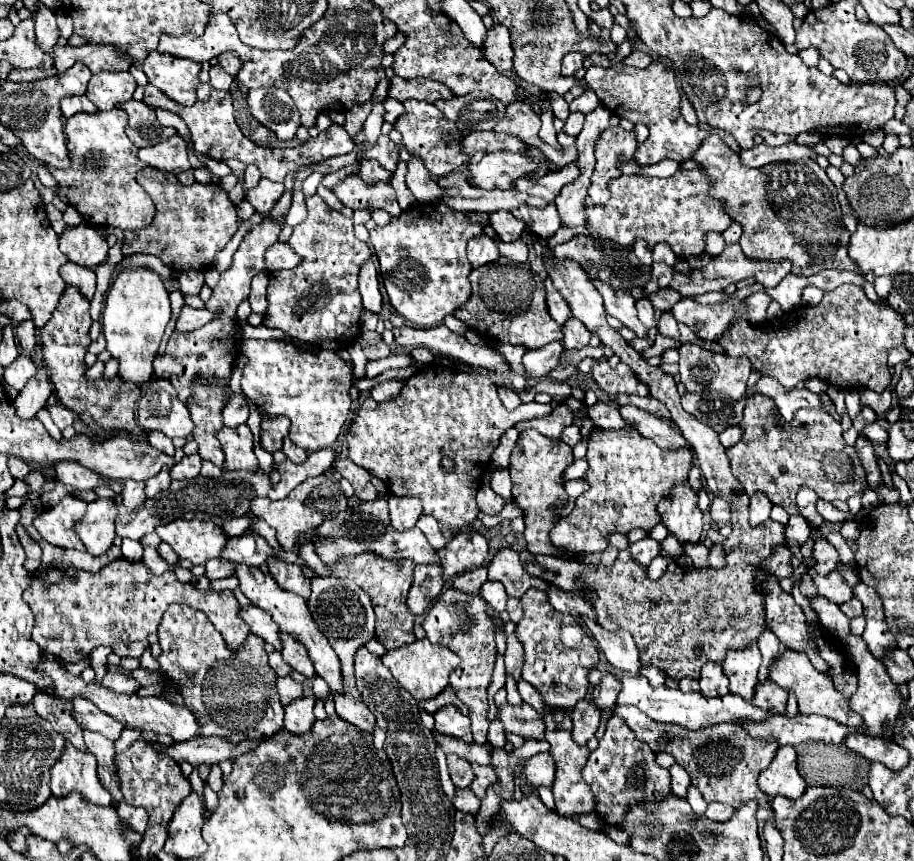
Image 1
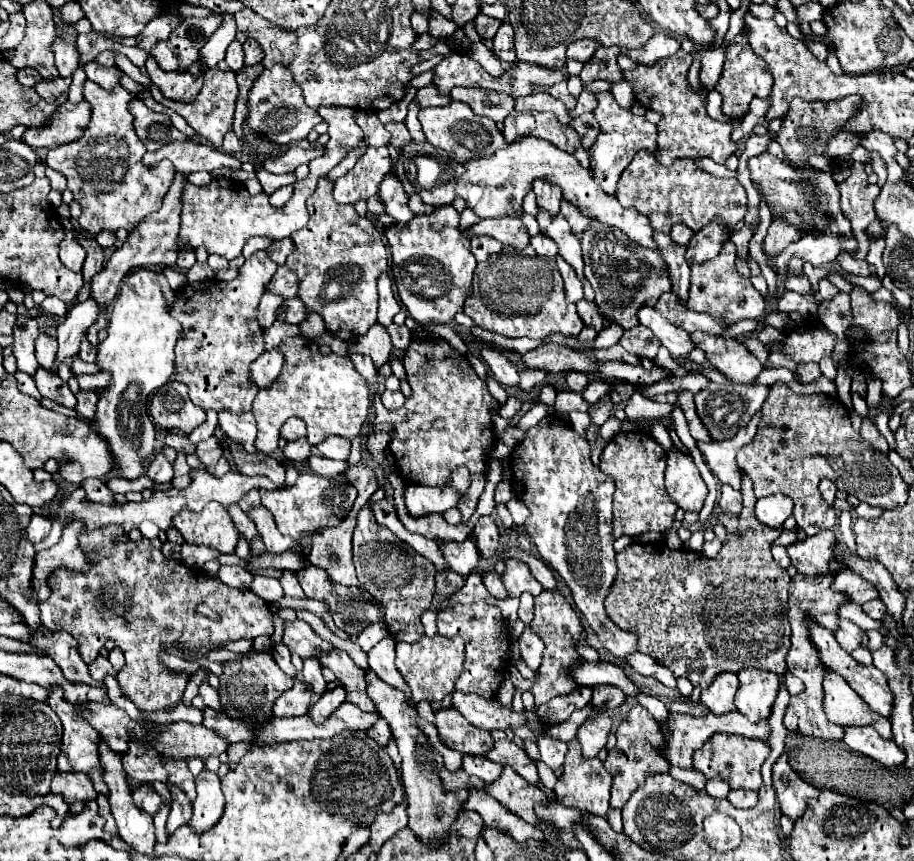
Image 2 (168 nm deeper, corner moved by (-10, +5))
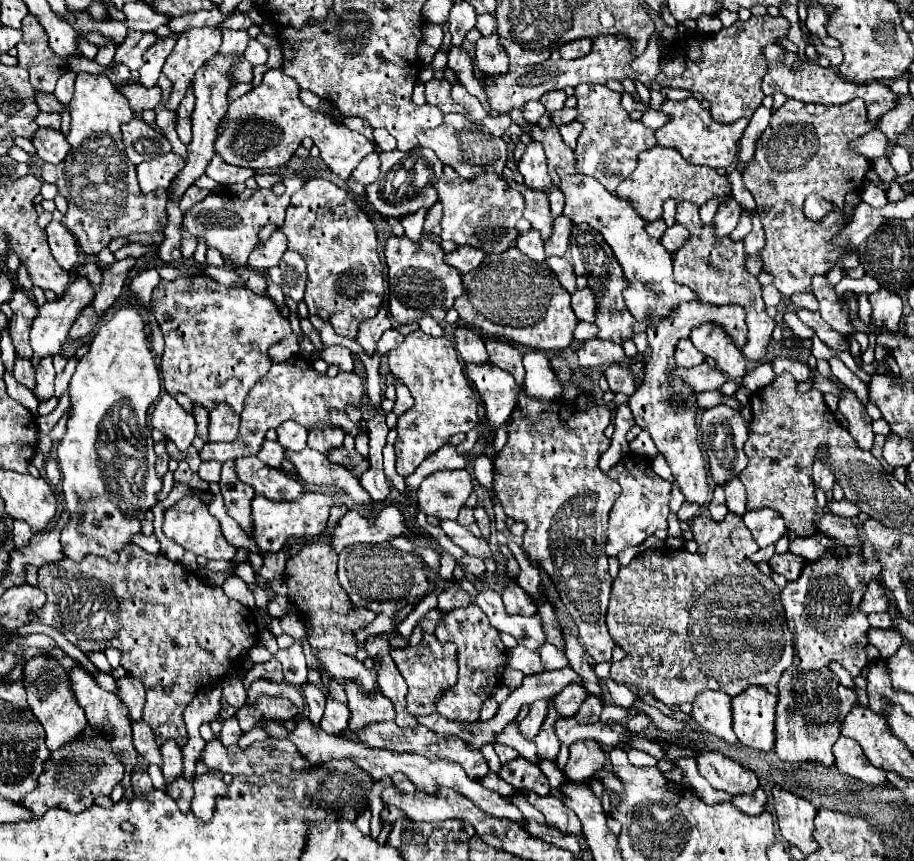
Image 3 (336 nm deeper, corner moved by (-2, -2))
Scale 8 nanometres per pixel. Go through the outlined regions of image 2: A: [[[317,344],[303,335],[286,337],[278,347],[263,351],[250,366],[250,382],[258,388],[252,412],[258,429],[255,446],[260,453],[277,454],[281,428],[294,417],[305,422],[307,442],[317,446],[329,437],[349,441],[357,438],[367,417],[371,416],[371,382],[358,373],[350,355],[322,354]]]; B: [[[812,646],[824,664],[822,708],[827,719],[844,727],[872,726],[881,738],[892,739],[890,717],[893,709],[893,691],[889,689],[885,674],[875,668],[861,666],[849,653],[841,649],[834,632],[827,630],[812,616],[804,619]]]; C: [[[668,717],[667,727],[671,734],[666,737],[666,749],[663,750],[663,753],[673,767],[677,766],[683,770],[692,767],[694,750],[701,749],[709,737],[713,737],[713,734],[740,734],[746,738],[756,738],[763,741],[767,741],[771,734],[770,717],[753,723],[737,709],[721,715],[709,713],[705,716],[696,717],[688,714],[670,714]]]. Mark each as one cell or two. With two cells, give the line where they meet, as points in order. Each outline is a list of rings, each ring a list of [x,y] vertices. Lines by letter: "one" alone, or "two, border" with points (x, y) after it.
A: two, border (278, 347), (283, 355), (283, 365), (270, 385), (266, 389), (258, 390)
B: two, border (824, 667), (829, 667), (837, 673), (876, 713), (881, 713), (889, 718)
C: one

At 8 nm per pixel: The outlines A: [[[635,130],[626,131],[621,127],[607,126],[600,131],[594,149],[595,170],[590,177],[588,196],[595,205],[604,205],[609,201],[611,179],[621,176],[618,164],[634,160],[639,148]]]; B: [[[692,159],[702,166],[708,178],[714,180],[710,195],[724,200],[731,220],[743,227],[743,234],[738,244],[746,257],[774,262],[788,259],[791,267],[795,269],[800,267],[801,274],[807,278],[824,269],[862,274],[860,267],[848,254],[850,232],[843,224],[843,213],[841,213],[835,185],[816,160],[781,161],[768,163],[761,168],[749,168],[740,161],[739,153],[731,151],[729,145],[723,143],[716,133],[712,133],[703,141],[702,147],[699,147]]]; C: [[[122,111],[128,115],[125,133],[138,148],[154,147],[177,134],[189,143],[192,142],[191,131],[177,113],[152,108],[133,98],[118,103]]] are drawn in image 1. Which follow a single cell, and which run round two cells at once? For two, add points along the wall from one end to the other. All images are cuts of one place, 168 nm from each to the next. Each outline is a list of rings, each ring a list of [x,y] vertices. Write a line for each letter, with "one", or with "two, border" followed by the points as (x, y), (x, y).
A: one
B: one
C: two, border (154, 108), (156, 118), (164, 126), (171, 126), (176, 133)

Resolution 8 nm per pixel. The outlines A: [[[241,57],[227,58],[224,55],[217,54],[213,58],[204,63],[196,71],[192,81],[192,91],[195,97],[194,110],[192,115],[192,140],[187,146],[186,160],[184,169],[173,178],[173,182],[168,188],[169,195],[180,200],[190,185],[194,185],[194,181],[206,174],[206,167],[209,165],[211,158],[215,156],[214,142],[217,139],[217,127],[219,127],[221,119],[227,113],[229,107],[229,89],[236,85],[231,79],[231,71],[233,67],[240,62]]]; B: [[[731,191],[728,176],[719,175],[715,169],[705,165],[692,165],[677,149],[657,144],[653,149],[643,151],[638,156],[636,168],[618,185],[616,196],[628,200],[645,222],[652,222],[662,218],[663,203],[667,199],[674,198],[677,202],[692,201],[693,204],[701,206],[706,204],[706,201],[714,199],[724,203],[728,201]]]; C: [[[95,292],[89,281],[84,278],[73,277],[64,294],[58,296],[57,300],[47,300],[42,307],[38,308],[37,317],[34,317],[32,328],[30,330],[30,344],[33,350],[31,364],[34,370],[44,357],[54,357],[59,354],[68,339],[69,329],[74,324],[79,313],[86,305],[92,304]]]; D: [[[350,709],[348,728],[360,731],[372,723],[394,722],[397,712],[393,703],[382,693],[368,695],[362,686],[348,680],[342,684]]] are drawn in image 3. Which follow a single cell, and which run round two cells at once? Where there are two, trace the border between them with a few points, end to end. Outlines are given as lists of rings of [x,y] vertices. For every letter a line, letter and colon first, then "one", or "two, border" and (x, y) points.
A: one
B: one
C: one
D: one

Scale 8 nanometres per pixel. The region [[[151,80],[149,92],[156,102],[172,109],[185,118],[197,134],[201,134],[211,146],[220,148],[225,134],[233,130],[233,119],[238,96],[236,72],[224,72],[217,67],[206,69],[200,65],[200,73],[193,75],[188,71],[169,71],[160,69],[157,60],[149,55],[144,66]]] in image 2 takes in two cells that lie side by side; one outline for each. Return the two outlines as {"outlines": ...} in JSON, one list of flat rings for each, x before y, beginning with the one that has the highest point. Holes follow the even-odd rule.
{"outlines":[[[149,55,144,66,148,72,151,83,158,86,162,97,170,101,183,103,193,102,200,94,204,85,204,73,206,67,200,65,200,73,193,75,188,71,169,71,160,69,157,60]],[[217,67,205,69,204,85,202,85,200,94,197,95,196,100,193,100,193,102,183,103,170,101,169,98,162,97,162,92,158,89,158,86,153,83,151,83,149,92,156,102,172,109,185,118,187,124,192,126,192,128,197,131,198,135,201,134,201,136,215,148,220,148,225,134,233,130,234,112,238,96,236,72,224,72]]]}

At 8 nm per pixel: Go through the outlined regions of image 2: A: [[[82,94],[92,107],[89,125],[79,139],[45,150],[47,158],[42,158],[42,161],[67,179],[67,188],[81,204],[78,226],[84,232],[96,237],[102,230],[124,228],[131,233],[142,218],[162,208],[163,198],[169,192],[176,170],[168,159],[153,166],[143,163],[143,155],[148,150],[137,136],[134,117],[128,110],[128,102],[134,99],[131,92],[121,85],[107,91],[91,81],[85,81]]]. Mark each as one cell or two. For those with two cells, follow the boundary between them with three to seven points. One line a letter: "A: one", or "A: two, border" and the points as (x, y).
A: one

